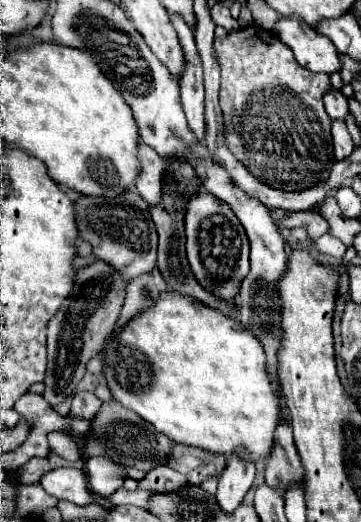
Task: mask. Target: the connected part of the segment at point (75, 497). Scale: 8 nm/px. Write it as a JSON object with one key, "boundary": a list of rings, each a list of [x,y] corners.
{"boundary":[[[56,468],[50,470],[42,476],[40,486],[54,498],[58,500],[68,500],[78,506],[86,506],[94,500],[86,478],[84,470],[80,468]]]}

